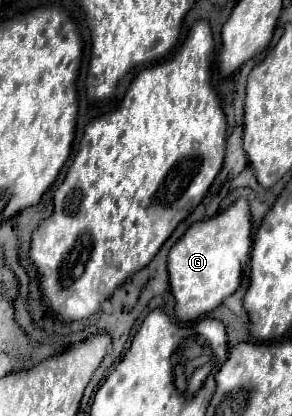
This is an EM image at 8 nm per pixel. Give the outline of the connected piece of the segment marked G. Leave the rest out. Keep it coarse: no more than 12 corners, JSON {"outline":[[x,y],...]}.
{"outline":[[246,199],[188,227],[170,249],[180,321],[242,283],[252,249]]}

